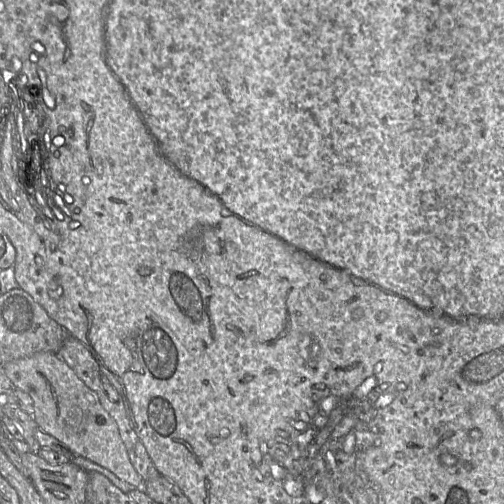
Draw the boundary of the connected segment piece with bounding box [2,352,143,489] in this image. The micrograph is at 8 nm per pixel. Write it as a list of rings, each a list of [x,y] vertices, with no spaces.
[[[38,352],[2,365],[14,388],[20,389],[33,400],[33,419],[42,431],[62,442],[74,455],[82,456],[109,470],[120,480],[141,489],[143,479],[132,466],[126,447],[114,419],[103,408],[96,394],[85,385],[75,371],[57,354]]]

